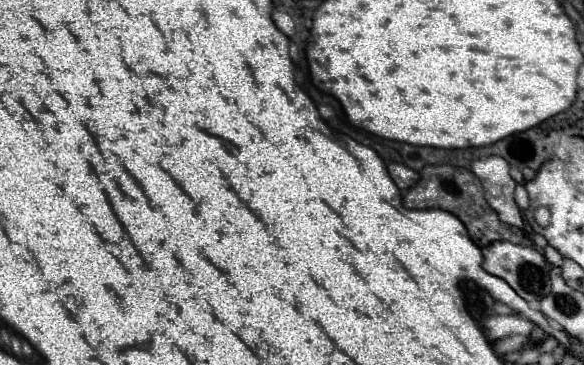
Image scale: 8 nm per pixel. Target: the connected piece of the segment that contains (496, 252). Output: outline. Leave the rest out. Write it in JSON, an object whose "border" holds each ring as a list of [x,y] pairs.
{"border":[[[495,241],[493,245],[483,247],[483,269],[489,275],[501,277],[525,301],[539,301],[551,293],[547,265],[549,265],[547,259],[537,249],[531,247],[513,245],[509,241]]]}

